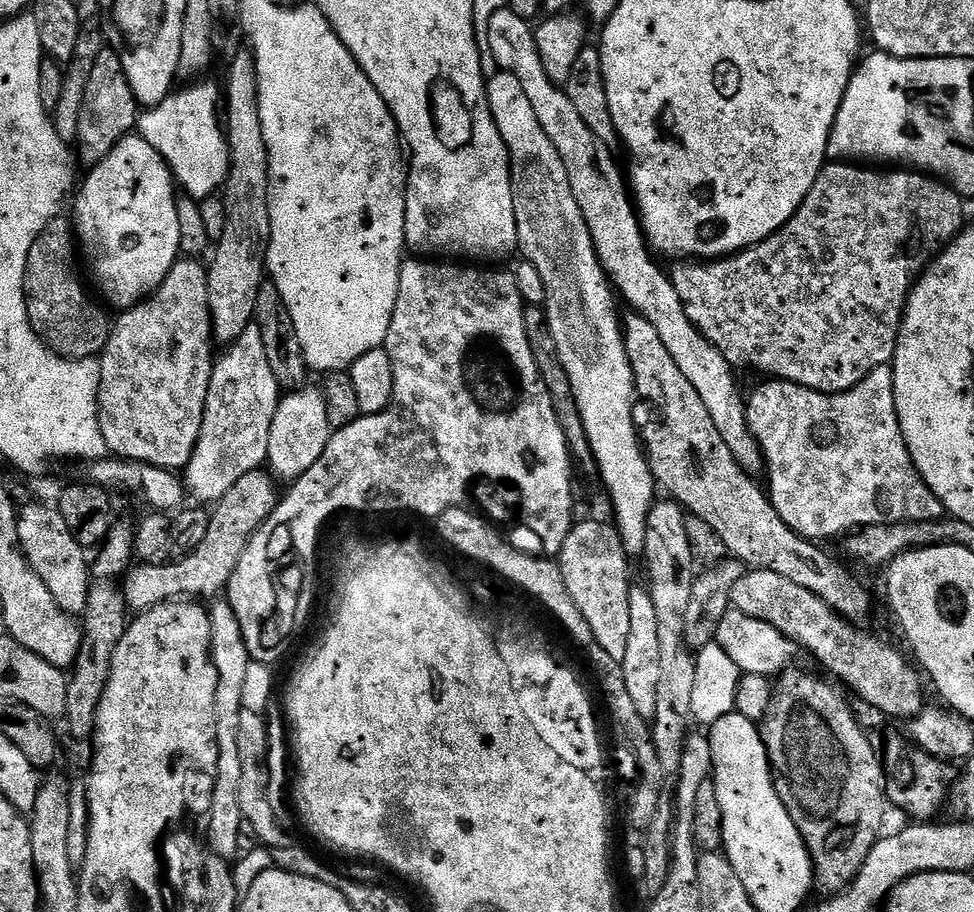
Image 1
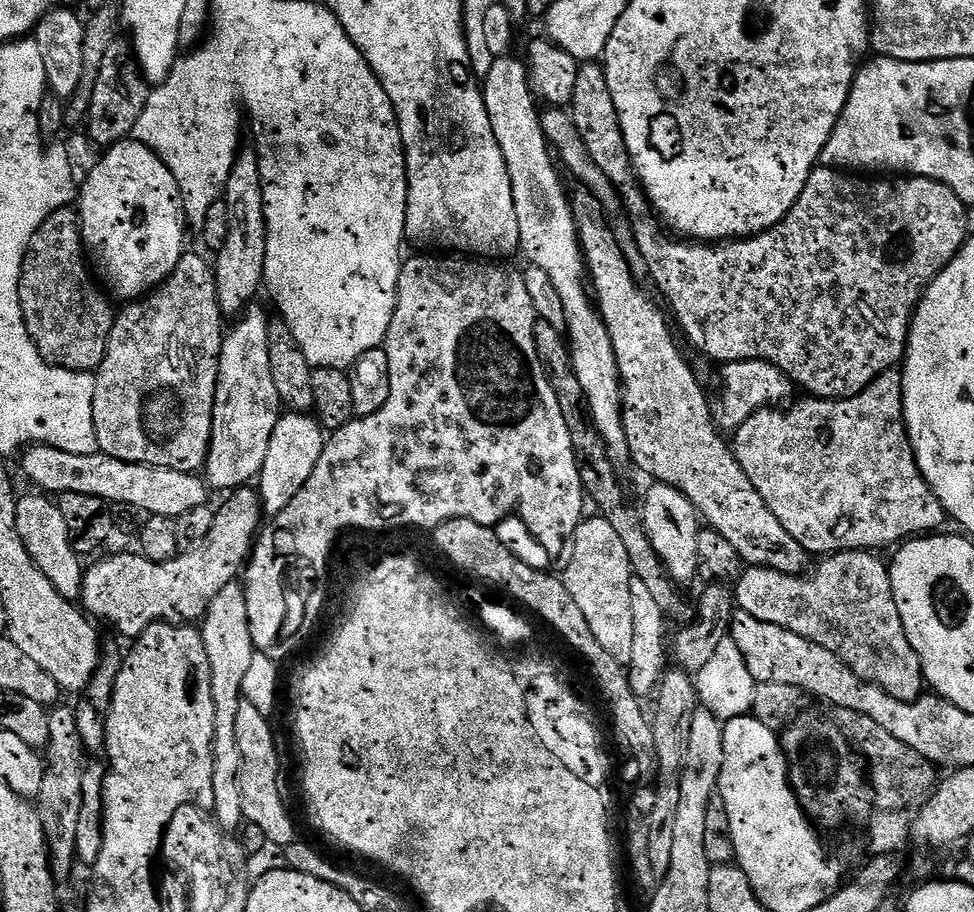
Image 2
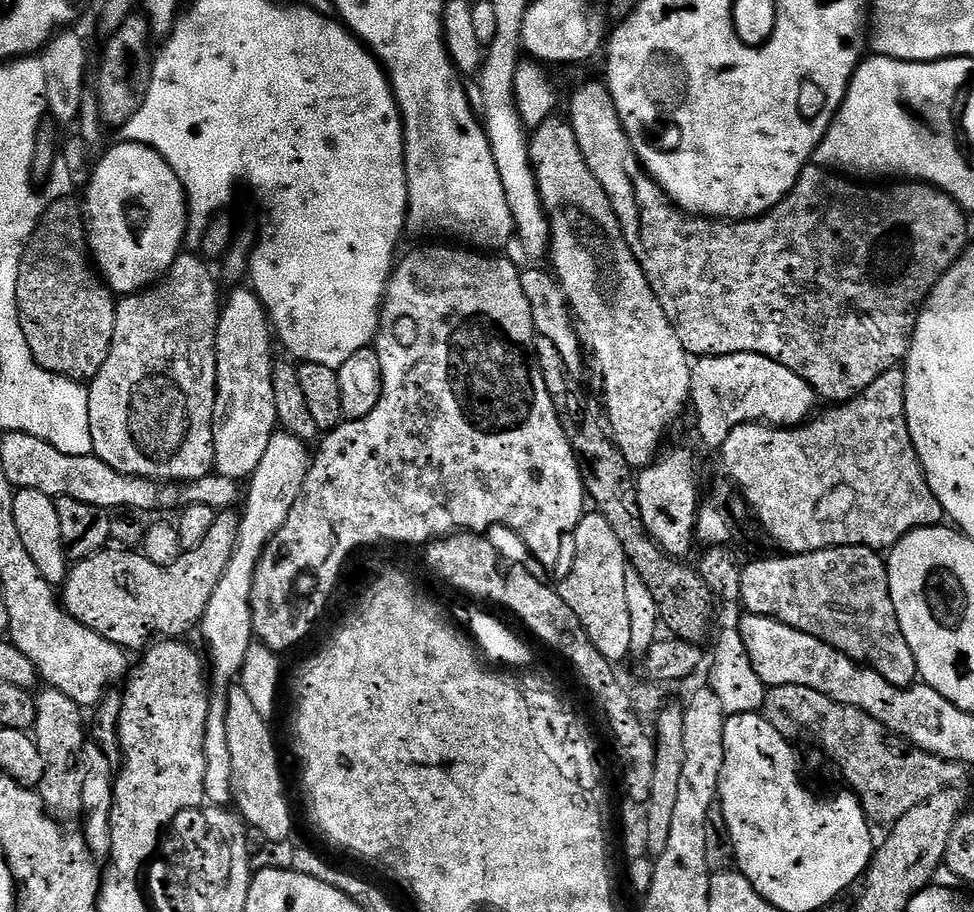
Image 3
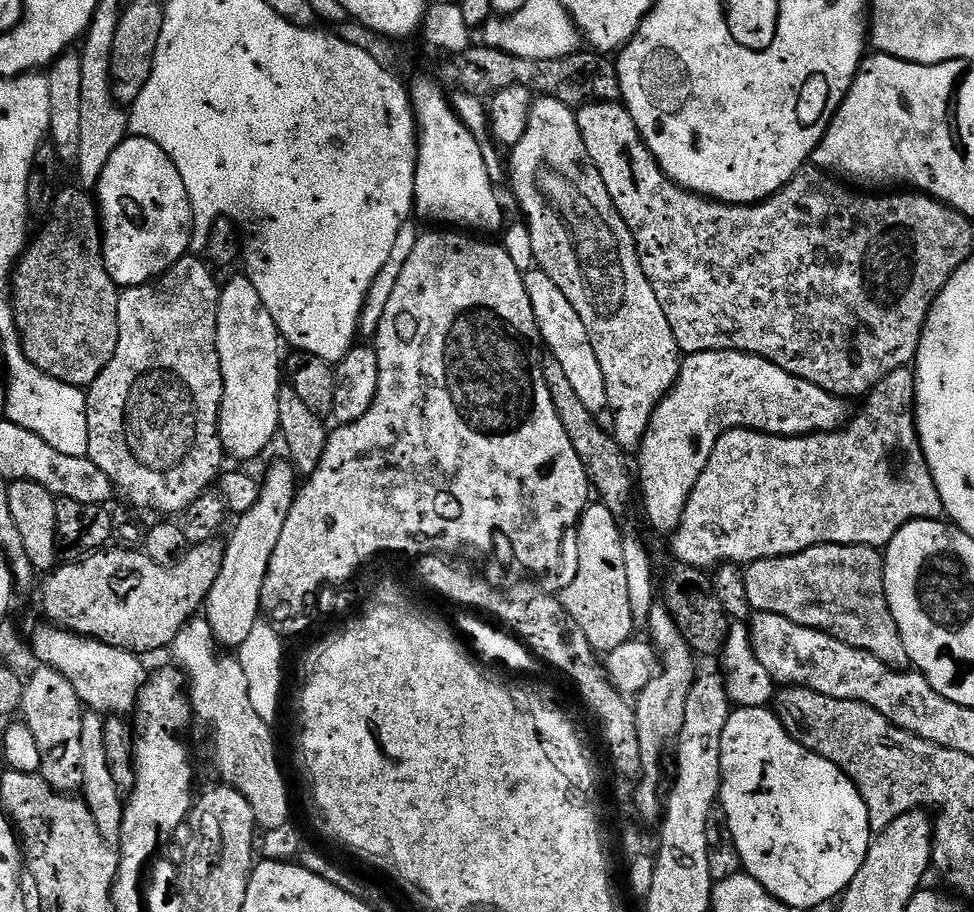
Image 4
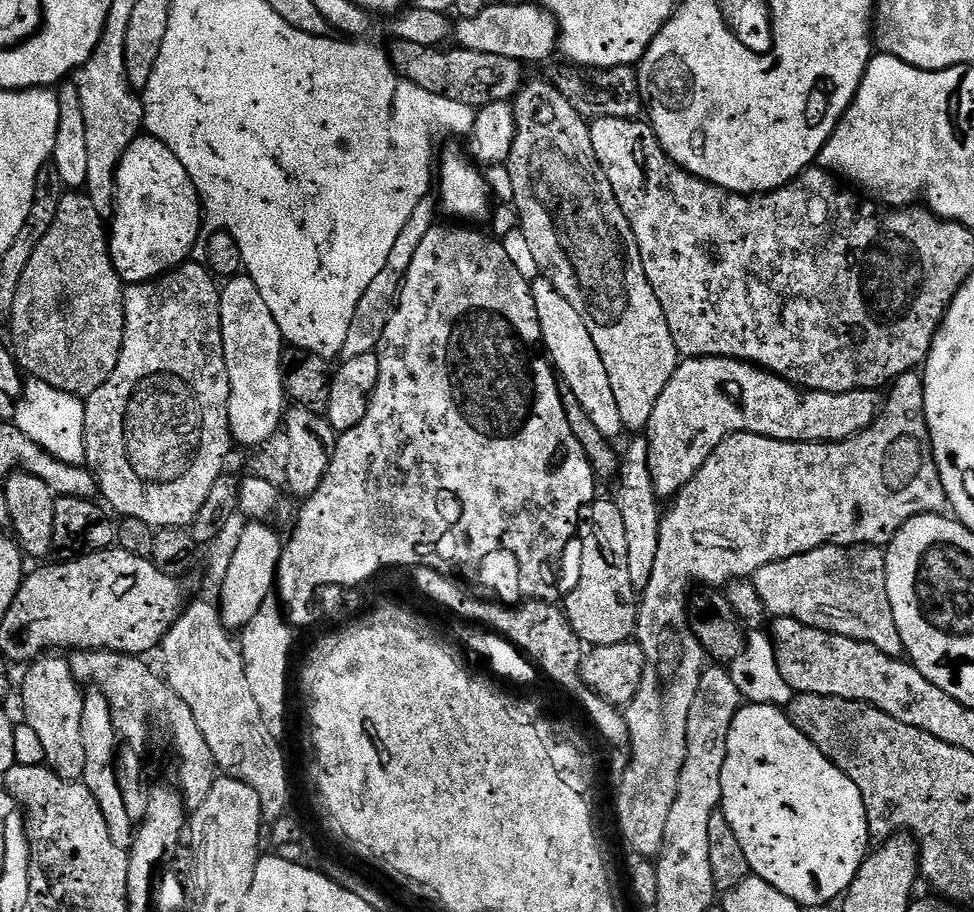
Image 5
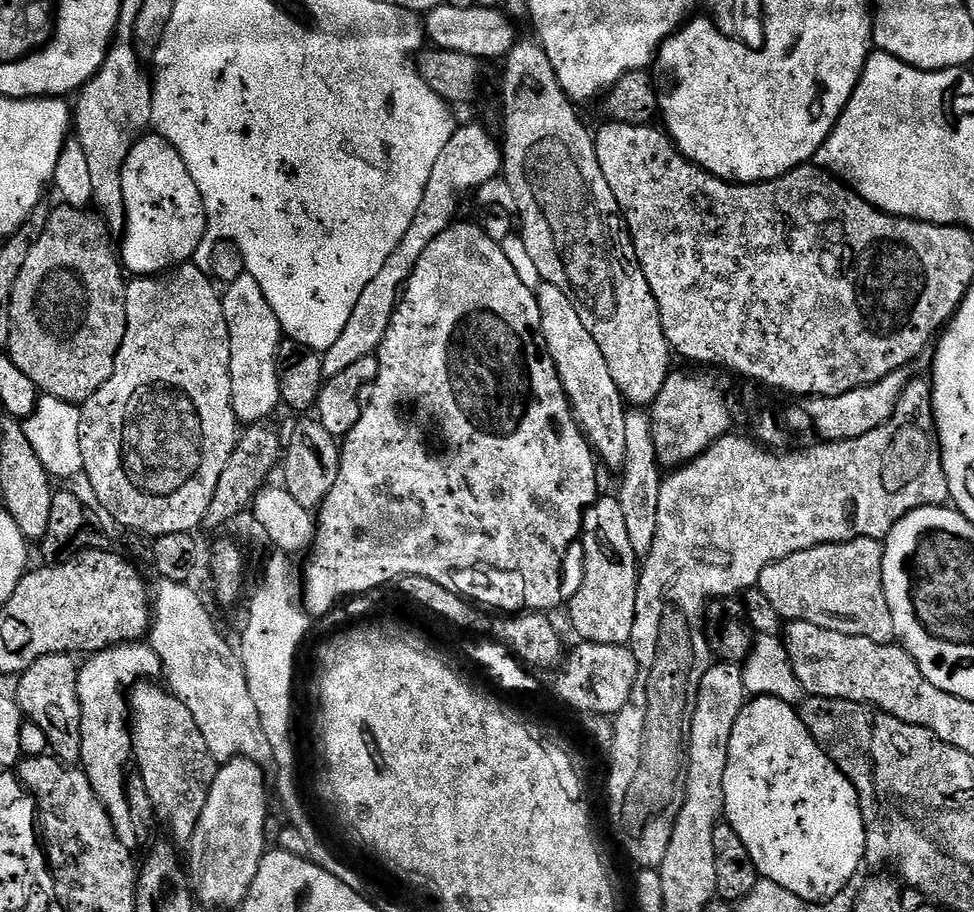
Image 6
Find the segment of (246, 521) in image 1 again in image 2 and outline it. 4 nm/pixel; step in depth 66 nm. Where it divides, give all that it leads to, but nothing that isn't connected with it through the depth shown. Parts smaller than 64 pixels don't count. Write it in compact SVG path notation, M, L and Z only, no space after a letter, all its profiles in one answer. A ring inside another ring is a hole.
M245 486L235 489L232 496L221 508L214 511L214 523L210 526L210 534L194 550L178 554L172 560L161 564L150 562L145 556L108 556L105 560L97 562L93 568L89 567L84 574L84 585L80 590L79 603L83 611L93 621L105 620L116 632L124 636L135 638L141 636L152 624L183 624L191 625L193 622L203 621L205 614L210 610L210 602L226 590L226 586L237 581L242 569L247 565L252 545L262 526L262 509L260 506L260 493L251 487Z

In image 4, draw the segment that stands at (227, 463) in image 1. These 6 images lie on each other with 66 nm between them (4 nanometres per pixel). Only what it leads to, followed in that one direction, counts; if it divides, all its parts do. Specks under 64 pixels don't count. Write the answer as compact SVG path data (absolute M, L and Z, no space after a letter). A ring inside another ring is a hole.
M240 274L236 276L227 285L226 283L220 289L220 301L218 302L218 354L220 355L220 369L222 370L222 382L224 383L224 393L222 394L222 406L220 407L220 441L224 447L225 453L229 457L232 456L236 460L252 460L255 456L260 456L268 448L268 443L272 439L277 439L280 423L278 422L278 394L282 387L280 381L280 372L282 376L282 356L280 360L280 344L282 345L282 337L274 318L270 318L270 310L266 310L266 306L262 302L262 298L258 298L258 290L254 290L254 282L248 280L247 275Z

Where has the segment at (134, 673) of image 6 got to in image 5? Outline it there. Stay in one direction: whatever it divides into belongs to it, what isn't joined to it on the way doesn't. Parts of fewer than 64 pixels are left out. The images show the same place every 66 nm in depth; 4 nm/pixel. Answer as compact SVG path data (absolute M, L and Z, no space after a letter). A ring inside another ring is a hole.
M96 690L84 692L82 747L86 749L86 770L82 782L88 787L90 794L94 794L94 802L98 802L98 810L102 810L102 818L106 818L106 830L110 830L110 838L114 838L117 846L122 846L126 850L131 849L132 841L136 839L136 828L134 817L126 814L126 805L122 803L122 790L118 790L116 777L118 733L106 698Z

